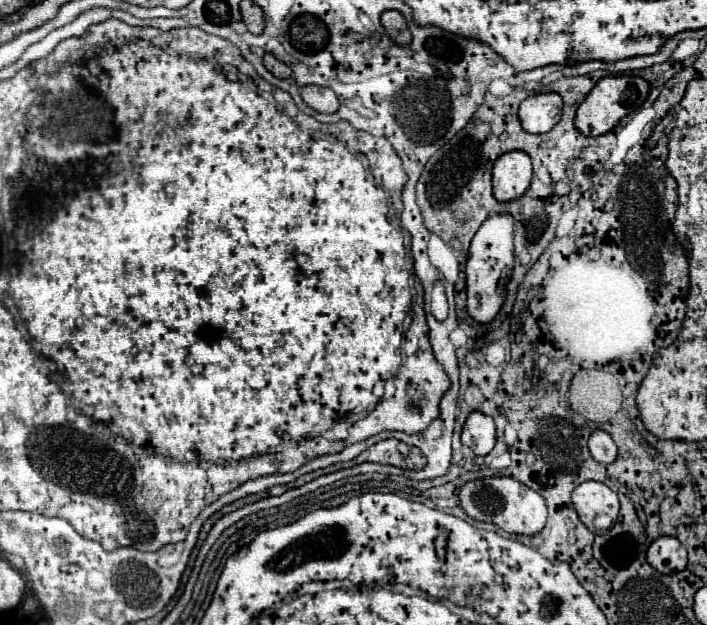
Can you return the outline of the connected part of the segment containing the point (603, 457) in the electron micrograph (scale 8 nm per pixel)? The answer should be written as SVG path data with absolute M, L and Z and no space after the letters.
M594 430L590 434L590 440L588 440L588 448L590 448L590 454L596 462L600 464L610 464L616 460L618 456L618 448L616 444L612 442L610 434L606 434L604 430Z

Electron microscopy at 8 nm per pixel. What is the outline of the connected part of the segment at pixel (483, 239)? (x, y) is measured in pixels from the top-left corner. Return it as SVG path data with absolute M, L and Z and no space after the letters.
M490 216L480 230L474 234L470 244L470 256L466 264L466 294L468 294L468 314L480 322L490 324L500 312L506 300L506 284L510 282L514 268L514 246L512 246L512 216Z

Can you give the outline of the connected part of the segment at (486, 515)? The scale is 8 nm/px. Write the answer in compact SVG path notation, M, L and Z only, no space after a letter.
M504 476L466 482L460 490L460 506L472 520L490 522L500 526L508 534L522 534L522 536L538 534L546 526L546 518L548 518L546 502L538 492Z

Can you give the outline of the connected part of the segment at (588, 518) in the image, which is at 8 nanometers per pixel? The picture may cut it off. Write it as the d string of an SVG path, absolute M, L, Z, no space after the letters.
M582 482L574 492L572 492L572 504L574 510L578 514L578 518L582 520L582 524L592 530L598 532L592 526L592 518L598 514L608 514L612 516L612 520L618 518L618 496L614 490L610 490L606 484L602 482Z

